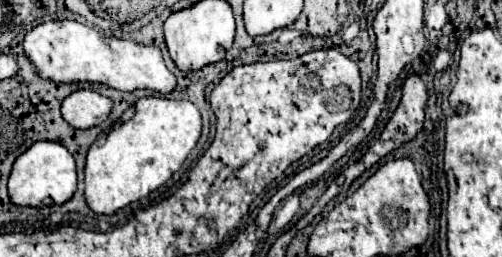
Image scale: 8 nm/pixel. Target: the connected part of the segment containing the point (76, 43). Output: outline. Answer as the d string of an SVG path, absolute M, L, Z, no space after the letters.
M48 21L34 29L34 33L26 33L24 37L24 55L34 65L36 73L42 79L54 81L54 83L100 83L118 91L136 91L136 89L150 89L158 93L170 93L176 87L176 77L166 69L162 53L158 47L140 45L136 41L106 37L102 31L96 31L88 25L82 25L78 21Z

